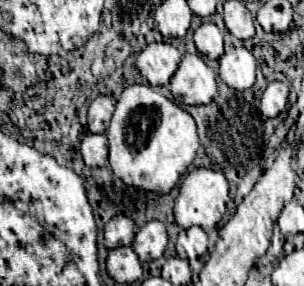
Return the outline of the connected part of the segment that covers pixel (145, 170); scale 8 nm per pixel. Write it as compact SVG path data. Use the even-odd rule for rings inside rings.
M131 85L121 93L105 135L109 139L109 165L113 173L129 187L153 191L159 195L169 193L179 183L181 175L187 173L199 149L195 119L185 109L181 109L177 103L167 99L165 95L153 91L149 85Z

